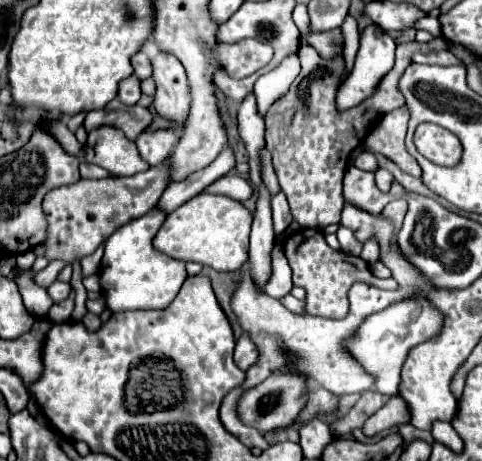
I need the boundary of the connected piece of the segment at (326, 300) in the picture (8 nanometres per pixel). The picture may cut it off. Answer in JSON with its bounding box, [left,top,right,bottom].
[285,230,397,318]

